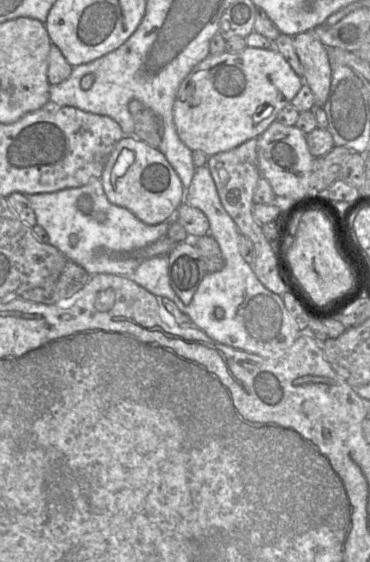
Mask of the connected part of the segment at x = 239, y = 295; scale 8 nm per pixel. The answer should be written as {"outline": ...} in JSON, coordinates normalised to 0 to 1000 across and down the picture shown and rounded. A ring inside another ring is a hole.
{"outline":[[[557,294],[530,301],[514,331],[500,338],[500,359],[519,368],[541,372],[562,388],[565,418],[595,438],[597,454],[608,463],[605,477],[586,484],[559,486],[551,491],[519,536],[508,543],[500,543],[486,534],[459,507],[454,454],[427,454],[378,464],[351,495],[424,528],[449,528],[468,536],[492,557],[511,562],[524,580],[597,612],[678,626],[716,637],[757,635],[792,614],[814,593],[830,591],[811,591],[797,566],[770,546],[762,525],[751,525],[722,514],[695,495],[681,470],[665,466],[654,457],[646,445],[651,415],[627,386],[603,368],[568,302]]]}

